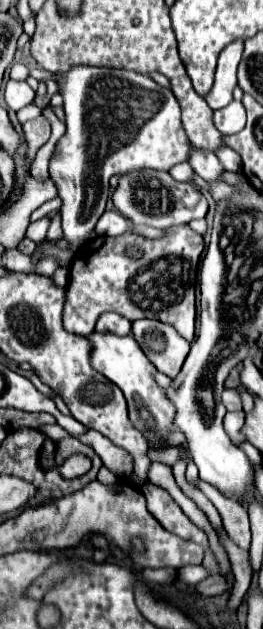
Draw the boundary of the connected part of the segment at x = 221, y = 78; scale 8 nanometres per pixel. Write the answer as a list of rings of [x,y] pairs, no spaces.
[[[244,41],[230,43],[218,57],[218,67],[216,67],[216,79],[212,89],[206,93],[207,104],[212,110],[226,107],[233,100],[233,90],[236,87],[236,69],[242,57]]]

